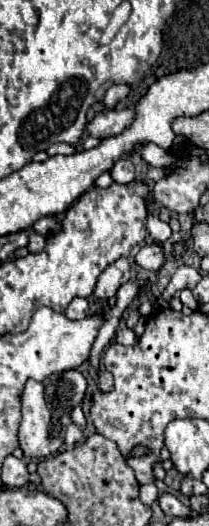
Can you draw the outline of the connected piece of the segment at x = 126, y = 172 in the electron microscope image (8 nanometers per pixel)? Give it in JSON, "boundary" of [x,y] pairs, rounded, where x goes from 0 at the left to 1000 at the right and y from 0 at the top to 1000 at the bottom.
{"boundary":[[[574,300],[574,304],[536,316],[526,331],[536,331],[545,346],[565,346],[565,350],[612,350],[612,346],[641,342],[641,312],[622,308],[622,300]]]}

